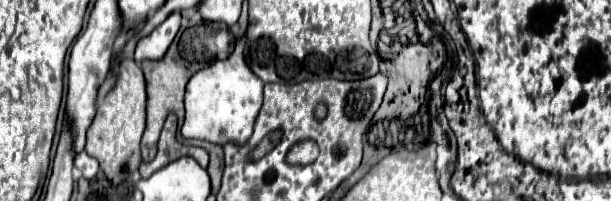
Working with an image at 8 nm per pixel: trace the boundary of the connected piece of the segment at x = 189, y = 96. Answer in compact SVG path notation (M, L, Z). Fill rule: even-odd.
M245 35L235 43L233 53L225 61L213 61L189 79L187 91L185 91L185 123L181 127L181 135L185 139L205 139L211 143L225 145L229 141L245 143L251 137L253 121L255 121L255 117L261 109L261 103L263 103L263 83L249 69L243 49L245 49Z

